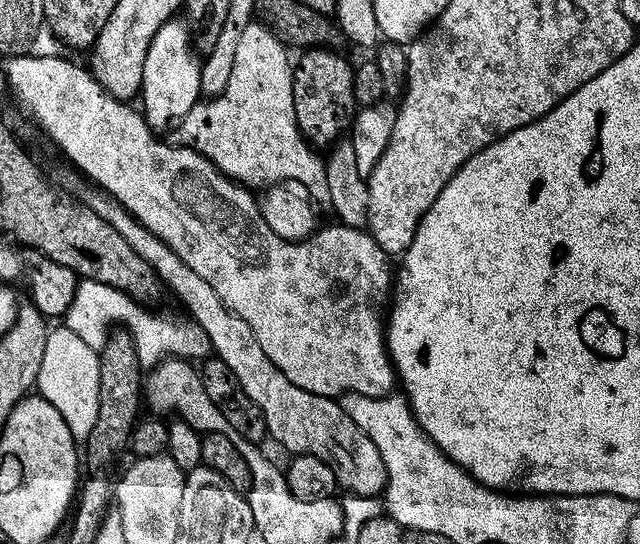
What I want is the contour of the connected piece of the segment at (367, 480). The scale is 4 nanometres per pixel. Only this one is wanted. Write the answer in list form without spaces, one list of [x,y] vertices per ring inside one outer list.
[[[91,191],[95,192],[91,192],[85,197],[87,207],[92,208],[105,222],[109,222],[109,226],[113,226],[113,230],[117,230],[117,234],[121,234],[121,238],[125,238],[125,242],[129,242],[129,246],[133,250],[137,250],[137,254],[141,254],[141,258],[145,258],[145,262],[149,262],[156,277],[163,281],[166,291],[172,292],[183,303],[184,310],[188,312],[187,316],[209,336],[212,353],[221,362],[225,362],[225,366],[229,366],[229,370],[237,378],[247,399],[253,401],[261,410],[261,414],[265,418],[267,436],[275,439],[281,447],[288,448],[288,453],[321,458],[321,462],[325,462],[325,466],[329,466],[329,470],[333,470],[335,483],[344,493],[357,496],[379,496],[387,487],[387,471],[385,464],[381,462],[381,454],[377,450],[377,446],[373,446],[370,438],[358,428],[357,423],[353,422],[348,414],[345,414],[341,406],[330,396],[318,396],[309,390],[301,390],[301,386],[293,386],[293,382],[289,382],[289,378],[285,378],[285,374],[281,374],[279,367],[267,357],[265,350],[261,350],[261,342],[257,342],[253,330],[249,330],[249,322],[237,318],[237,314],[233,314],[233,310],[229,310],[225,306],[225,302],[221,302],[221,298],[217,298],[213,286],[209,286],[209,282],[205,282],[205,278],[193,274],[193,270],[189,270],[189,266],[185,266],[185,262],[181,262],[181,258],[177,258],[177,254],[173,254],[173,250],[165,241],[158,240],[148,228],[144,228],[135,217],[129,215],[117,201],[102,191]]]

